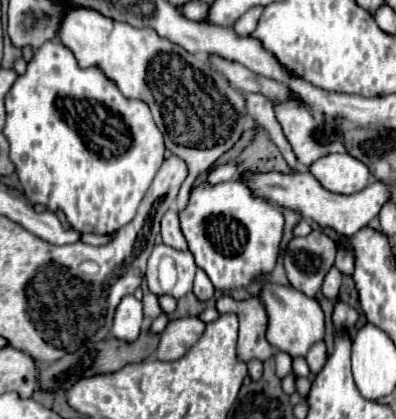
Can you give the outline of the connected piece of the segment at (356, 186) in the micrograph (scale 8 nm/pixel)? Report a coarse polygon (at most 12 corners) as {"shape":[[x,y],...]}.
{"shape":[[327,153],[307,169],[327,191],[351,195],[369,181],[365,163]]}

